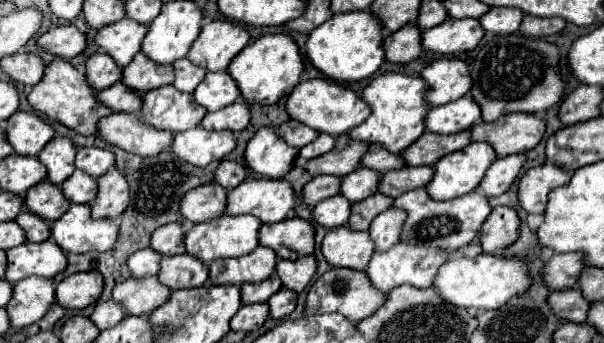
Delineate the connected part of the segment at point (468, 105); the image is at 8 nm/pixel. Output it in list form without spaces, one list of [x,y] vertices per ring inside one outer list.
[[[470,94],[452,104],[430,108],[424,118],[424,126],[432,134],[458,134],[476,122],[480,122],[480,108]]]

